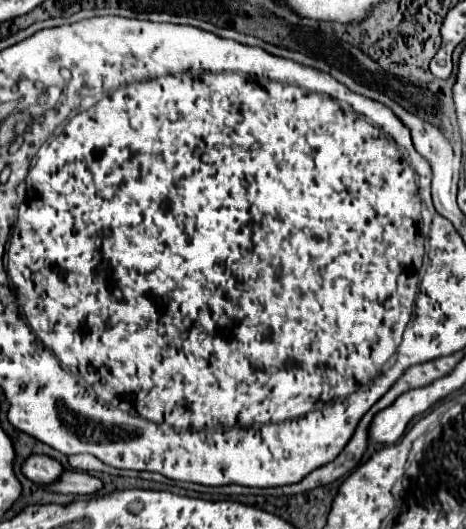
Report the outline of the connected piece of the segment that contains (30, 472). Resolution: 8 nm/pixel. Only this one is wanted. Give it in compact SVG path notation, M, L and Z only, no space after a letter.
M31 455L23 465L25 477L41 485L51 485L53 481L59 481L63 471L65 469L57 459L51 459L45 455Z

